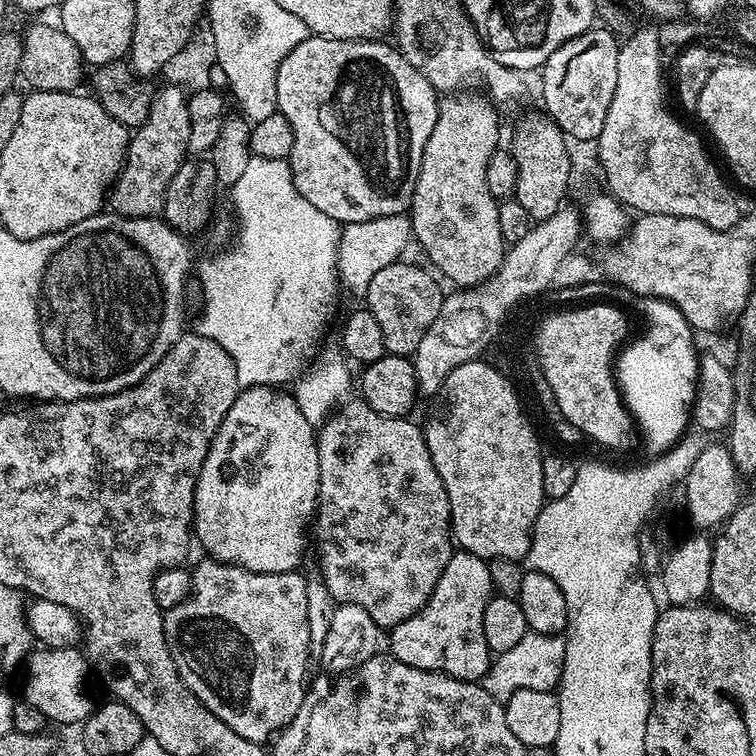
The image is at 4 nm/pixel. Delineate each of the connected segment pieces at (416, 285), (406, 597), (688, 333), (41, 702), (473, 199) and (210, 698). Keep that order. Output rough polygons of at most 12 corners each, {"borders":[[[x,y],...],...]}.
{"borders":[[[404,263],[374,274],[366,307],[387,355],[412,358],[446,292]],[[319,425],[319,575],[380,630],[454,551],[421,425]],[[635,302],[648,325],[614,371],[647,455],[680,443],[700,356],[678,306]],[[79,647],[28,653],[23,703],[53,725],[94,711]],[[445,95],[410,209],[429,260],[458,288],[504,260],[486,181],[497,107]],[[204,558],[164,612],[182,682],[267,745],[309,679],[307,579]]]}

